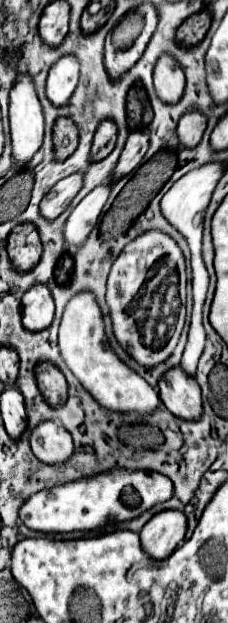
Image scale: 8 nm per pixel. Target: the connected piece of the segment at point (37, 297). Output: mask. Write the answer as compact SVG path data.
M37 284L23 294L23 326L31 332L41 332L53 322L53 298L47 286Z

